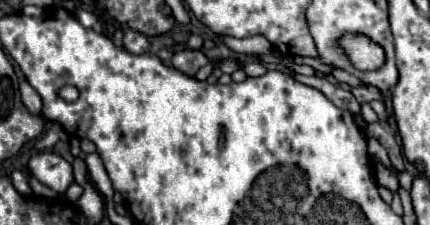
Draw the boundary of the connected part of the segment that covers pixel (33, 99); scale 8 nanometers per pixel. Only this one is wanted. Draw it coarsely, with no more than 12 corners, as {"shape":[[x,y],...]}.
{"shape":[[21,81],[21,97],[33,115],[41,115],[43,99],[27,81]]}

